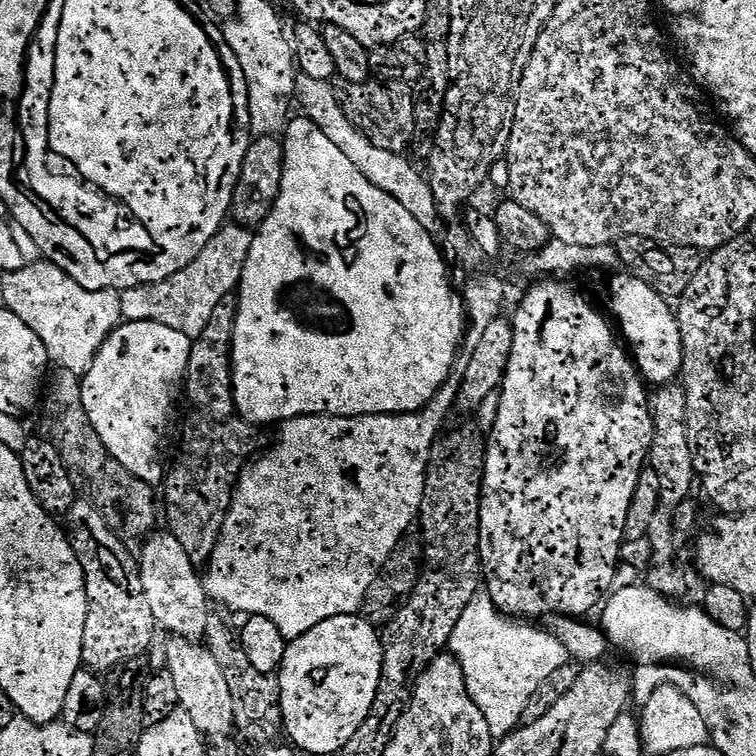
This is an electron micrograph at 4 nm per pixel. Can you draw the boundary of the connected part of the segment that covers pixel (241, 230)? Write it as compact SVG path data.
M225 223L218 234L214 234L206 250L202 250L189 266L162 282L127 289L121 297L121 313L124 313L127 321L161 322L172 330L198 340L210 322L210 314L218 310L222 298L237 291L240 275L244 273L244 263L252 249L252 237L253 233L245 225Z

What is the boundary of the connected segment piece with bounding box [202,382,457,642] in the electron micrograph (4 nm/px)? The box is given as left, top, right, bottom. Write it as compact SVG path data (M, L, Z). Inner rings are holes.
M449 382L440 387L438 394L418 414L397 414L395 416L299 416L293 420L283 421L280 432L280 444L276 444L256 465L245 467L240 474L236 491L232 493L232 505L224 525L220 531L220 541L216 543L216 549L212 559L206 565L203 573L203 586L208 596L213 601L221 600L227 607L227 611L234 611L241 616L261 616L274 626L284 636L285 641L296 640L306 630L314 630L318 622L326 622L326 618L338 618L339 616L355 616L361 611L362 601L370 590L374 578L378 578L380 564L392 559L392 551L405 539L404 531L411 524L417 523L422 498L424 497L424 482L428 474L428 465L434 459L434 445L437 443L436 435L440 427L448 420L448 411L452 412L456 407L457 385ZM312 560L340 560L329 572L312 572Z

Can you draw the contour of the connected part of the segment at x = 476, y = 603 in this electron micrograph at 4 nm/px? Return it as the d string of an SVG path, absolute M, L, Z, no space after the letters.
M477 594L462 610L458 626L447 651L456 657L466 678L470 698L482 710L493 738L503 738L519 728L530 698L553 679L552 676L570 657L566 646L551 631L542 632L528 622L504 615L496 608L491 595Z

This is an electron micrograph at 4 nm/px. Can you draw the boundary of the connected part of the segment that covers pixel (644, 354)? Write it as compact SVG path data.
M618 272L611 278L613 279L608 288L611 310L609 313L629 348L637 371L649 385L661 386L673 383L681 375L683 344L671 303L632 273Z

